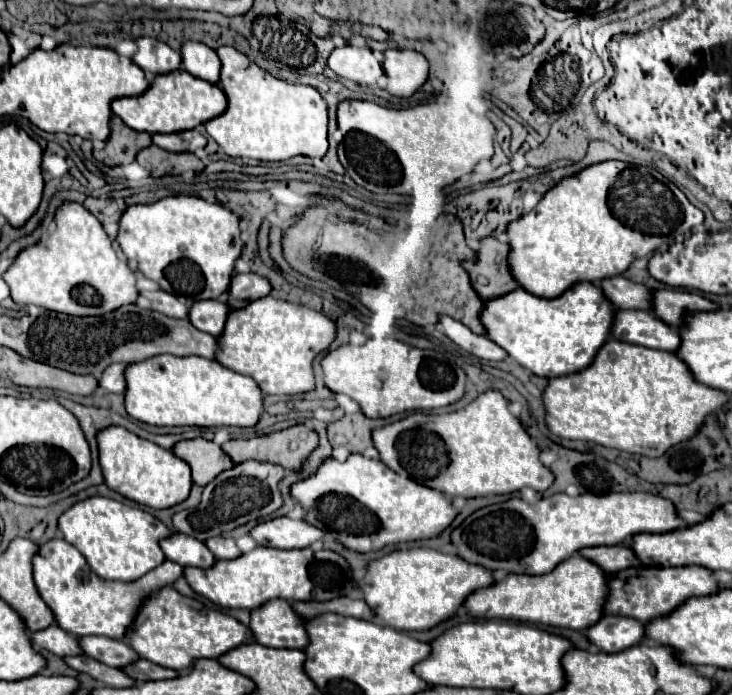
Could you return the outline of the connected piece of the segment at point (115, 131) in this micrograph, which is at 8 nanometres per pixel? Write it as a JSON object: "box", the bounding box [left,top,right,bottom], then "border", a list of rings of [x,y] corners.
{"box":[95,115,151,165],"border":[[[111,115],[111,135],[105,141],[101,151],[95,151],[95,157],[107,165],[133,163],[135,155],[151,145],[151,135],[127,127],[117,115]]]}

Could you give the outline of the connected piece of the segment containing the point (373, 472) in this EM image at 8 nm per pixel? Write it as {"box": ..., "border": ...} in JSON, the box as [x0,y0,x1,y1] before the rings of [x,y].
{"box":[291,453,457,553],"border":[[[351,453],[347,461],[323,459],[317,471],[291,485],[291,497],[305,509],[303,521],[331,533],[351,551],[369,553],[391,543],[405,543],[439,535],[457,515],[443,493],[427,489],[387,469],[377,459]]]}

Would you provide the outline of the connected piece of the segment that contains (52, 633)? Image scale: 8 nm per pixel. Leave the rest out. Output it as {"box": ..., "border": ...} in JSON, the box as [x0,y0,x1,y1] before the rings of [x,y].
{"box":[31,623,83,657],"border":[[[55,623],[43,631],[37,631],[31,635],[31,643],[35,645],[35,649],[47,649],[59,657],[65,655],[81,655],[83,651],[77,645],[77,637],[63,631],[61,627],[57,627]]]}

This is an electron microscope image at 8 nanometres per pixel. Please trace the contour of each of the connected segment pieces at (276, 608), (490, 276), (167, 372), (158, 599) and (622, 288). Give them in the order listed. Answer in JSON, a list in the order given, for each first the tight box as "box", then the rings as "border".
[{"box":[249,599,307,649],"border":[[[273,599],[253,609],[249,629],[255,641],[265,647],[303,649],[307,645],[303,621],[291,613],[291,605],[283,599]]]},{"box":[461,237,517,301],"border":[[[483,237],[477,251],[477,261],[461,263],[471,277],[471,287],[483,301],[517,289],[517,281],[507,269],[507,251],[507,243],[501,243],[495,237]]]},{"box":[125,355,263,427],"border":[[[157,355],[125,369],[125,409],[127,413],[149,425],[167,427],[253,427],[261,415],[263,393],[251,377],[239,375],[217,361],[203,357]]]},{"box":[123,587,249,671],"border":[[[161,587],[157,593],[151,593],[139,607],[137,617],[129,625],[123,641],[141,657],[161,667],[171,667],[175,671],[189,669],[195,659],[217,659],[229,649],[245,643],[249,629],[235,621],[233,617],[209,609],[203,603],[183,597],[173,587]]]},{"box":[601,275,651,309],"border":[[[621,275],[603,279],[601,291],[615,309],[649,309],[651,307],[651,289],[647,289],[645,285],[633,283]]]}]

